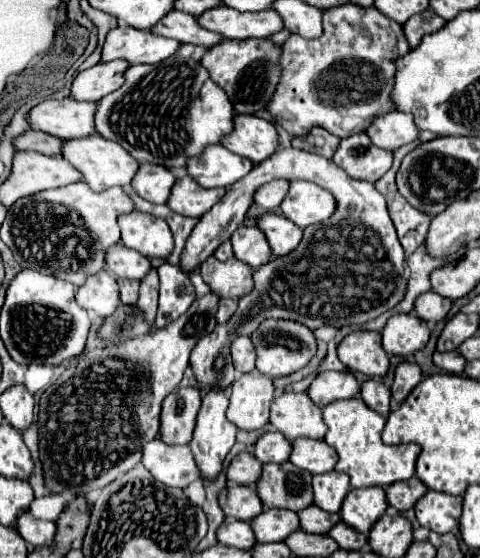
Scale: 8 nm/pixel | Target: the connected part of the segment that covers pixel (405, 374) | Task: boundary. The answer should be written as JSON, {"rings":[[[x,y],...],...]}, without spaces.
{"rings":[[[412,361],[398,363],[398,367],[394,371],[394,383],[390,387],[392,401],[400,405],[406,399],[406,395],[420,383],[420,379],[422,379],[422,373],[416,363],[412,363]]]}

